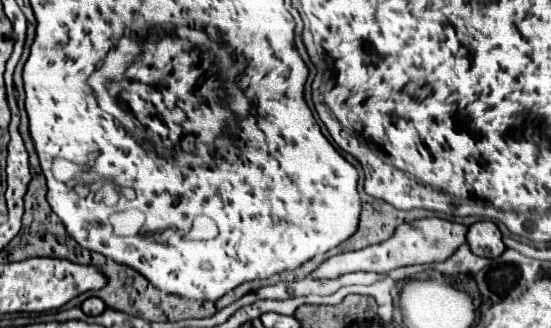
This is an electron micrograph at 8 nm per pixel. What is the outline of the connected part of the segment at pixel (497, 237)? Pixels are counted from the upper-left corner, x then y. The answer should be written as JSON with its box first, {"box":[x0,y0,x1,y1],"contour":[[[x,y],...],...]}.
{"box":[467,220,505,258],"contour":[[[491,220],[475,222],[473,226],[469,226],[467,242],[469,242],[471,250],[473,250],[477,256],[499,258],[499,256],[505,252],[505,244],[503,244],[501,230],[499,230],[497,224],[491,222]]]}

